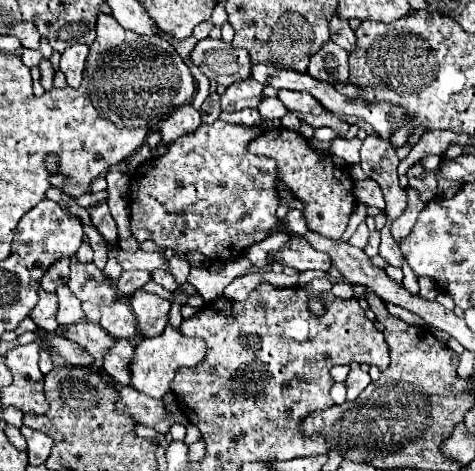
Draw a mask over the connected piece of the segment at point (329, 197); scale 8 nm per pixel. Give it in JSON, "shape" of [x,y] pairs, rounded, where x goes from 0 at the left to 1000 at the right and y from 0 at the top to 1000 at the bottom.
{"shape":[[[600,272],[558,276],[541,297],[524,306],[524,323],[537,331],[575,335],[583,344],[587,378],[617,403],[621,420],[642,429],[638,454],[651,488],[667,488],[672,497],[697,510],[718,505],[718,497],[731,484],[731,467],[747,442],[743,386],[726,365],[726,357],[705,352],[697,344],[697,331],[663,323],[629,280],[600,276]]]}

